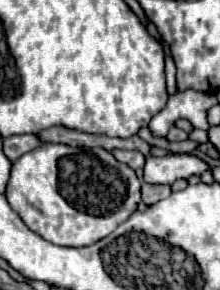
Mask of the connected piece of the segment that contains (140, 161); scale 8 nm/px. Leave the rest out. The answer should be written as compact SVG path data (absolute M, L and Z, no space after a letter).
M112 150L114 158L118 162L124 162L128 164L132 170L138 170L138 168L144 168L144 162L146 162L146 156L140 154L138 150Z

